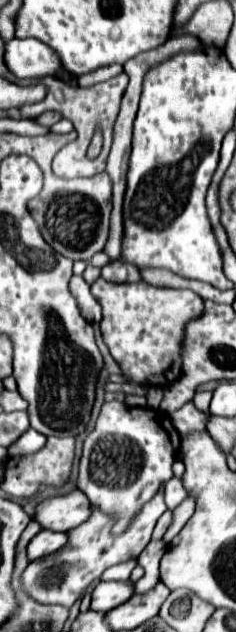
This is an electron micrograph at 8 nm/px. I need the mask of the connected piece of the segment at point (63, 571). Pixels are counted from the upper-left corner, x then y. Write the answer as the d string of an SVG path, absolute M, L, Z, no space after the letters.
M164 486L156 492L156 496L142 508L142 512L134 518L130 528L120 534L112 536L110 534L110 524L102 524L102 514L100 510L92 508L90 520L86 524L80 524L78 528L68 532L68 544L40 560L34 560L22 574L22 584L24 590L40 604L60 604L60 606L72 606L78 598L84 596L86 588L98 580L106 568L126 562L130 558L138 558L140 552L148 546L152 530L156 520L166 512L164 504Z

